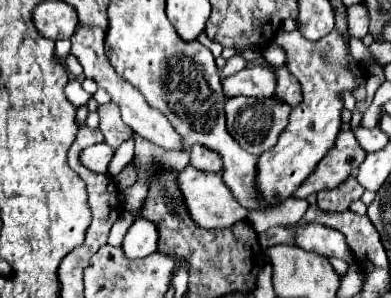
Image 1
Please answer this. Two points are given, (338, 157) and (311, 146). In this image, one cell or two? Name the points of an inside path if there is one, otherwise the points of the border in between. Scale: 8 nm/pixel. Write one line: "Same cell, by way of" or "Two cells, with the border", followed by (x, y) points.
Two cells, with the border (292, 196), (292, 193), (316, 170), (320, 161), (334, 146), (336, 137), (341, 131)

